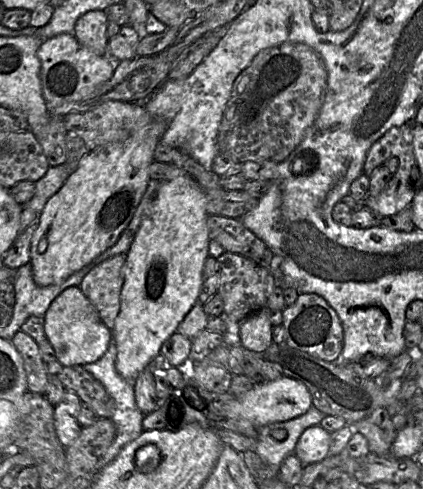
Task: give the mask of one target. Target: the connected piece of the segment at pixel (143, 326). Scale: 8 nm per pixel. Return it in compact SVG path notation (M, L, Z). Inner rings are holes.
M182 175L172 180L162 181L159 185L155 197L150 205L148 214L142 220L140 227L135 235L135 238L126 253L126 262L124 265L124 282L121 290L120 310L115 320L115 325L112 330L113 338L115 339L117 354L115 367L119 375L126 378L129 381L135 380L139 373L147 369L149 362L158 354L162 344L176 331L178 331L179 324L184 317L192 309L192 307L199 303L198 295L202 284L202 272L204 263L209 255L209 242L210 236L208 233L207 221L208 217L212 216L208 214L206 209L206 198L204 193L196 182L196 180L190 175Z

